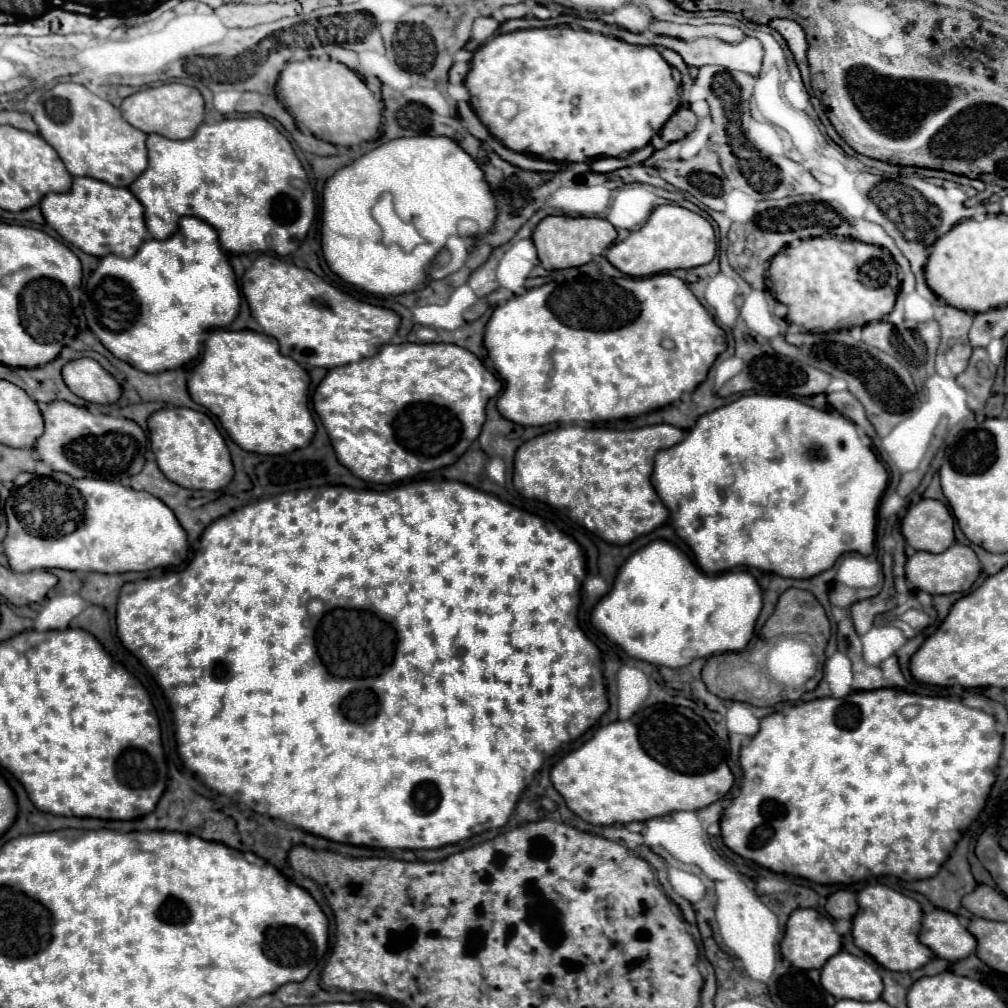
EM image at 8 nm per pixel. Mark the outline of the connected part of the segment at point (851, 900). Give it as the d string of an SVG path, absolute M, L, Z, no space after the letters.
M839 889L825 903L825 911L833 919L853 919L857 909L859 909L857 907L857 897L855 897L853 891L847 891L847 889Z

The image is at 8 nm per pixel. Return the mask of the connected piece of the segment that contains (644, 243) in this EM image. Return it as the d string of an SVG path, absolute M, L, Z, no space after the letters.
M661 205L651 213L647 223L639 231L633 231L625 241L613 243L607 249L605 257L613 267L629 277L651 277L665 271L707 265L715 257L715 253L715 231L705 217L679 205Z

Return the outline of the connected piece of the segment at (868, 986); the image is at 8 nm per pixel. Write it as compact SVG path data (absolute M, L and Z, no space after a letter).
M847 951L837 953L823 965L821 985L837 999L875 1001L883 993L883 981L875 967Z

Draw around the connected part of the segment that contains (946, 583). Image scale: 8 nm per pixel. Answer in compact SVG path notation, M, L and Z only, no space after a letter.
M953 543L945 553L939 553L939 555L927 553L927 551L917 551L915 555L909 557L905 571L907 571L907 581L913 587L917 587L929 595L947 595L947 593L969 591L981 573L981 563L971 547Z

